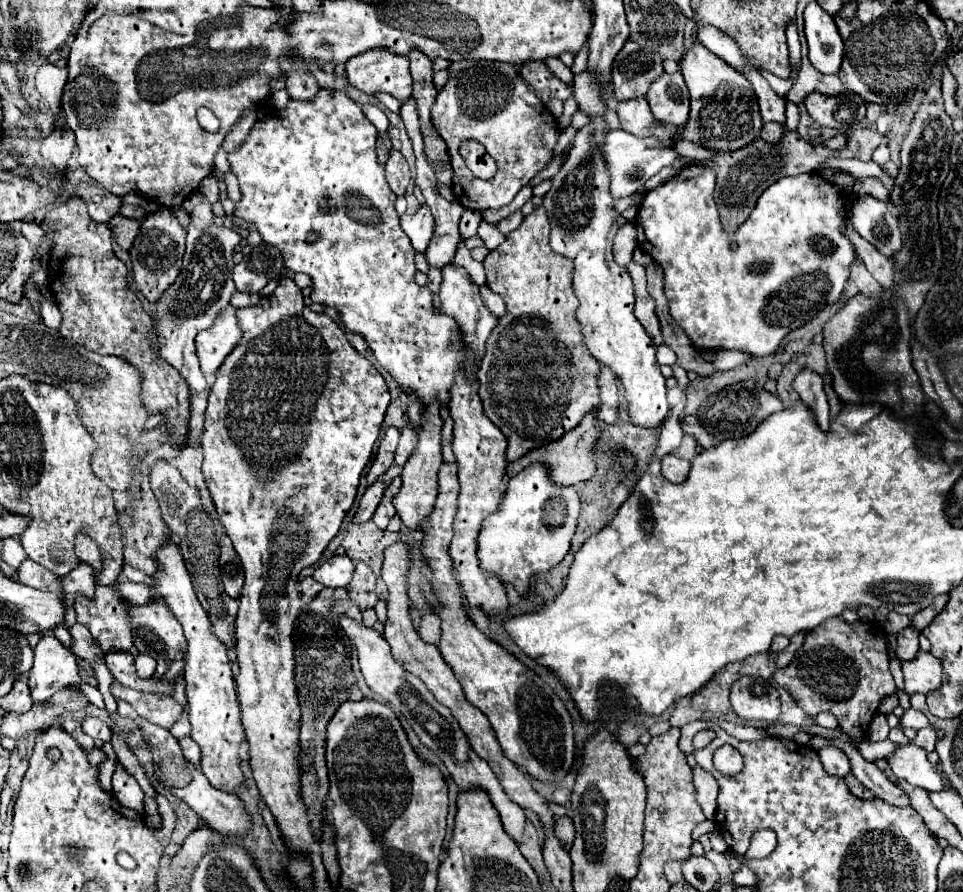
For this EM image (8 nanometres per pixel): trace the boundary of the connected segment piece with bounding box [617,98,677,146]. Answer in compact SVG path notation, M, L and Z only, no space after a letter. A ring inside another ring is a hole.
M633 98L617 104L617 116L621 122L621 130L637 136L637 138L655 138L663 146L675 144L677 126L675 124L663 124L655 120L651 114L651 108L645 98Z

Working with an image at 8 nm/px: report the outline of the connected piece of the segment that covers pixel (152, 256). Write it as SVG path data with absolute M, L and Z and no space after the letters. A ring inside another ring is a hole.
M161 208L141 222L141 230L129 254L133 264L133 280L149 302L155 302L163 294L163 290L167 290L171 282L175 282L175 278L181 272L183 252L185 252L185 230L179 226L177 218L169 208Z

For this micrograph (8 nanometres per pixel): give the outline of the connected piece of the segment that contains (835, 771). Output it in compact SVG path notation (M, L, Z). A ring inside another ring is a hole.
M823 746L819 750L819 758L823 762L823 768L833 776L843 776L845 778L851 772L849 758L845 756L845 752L841 752L835 746Z

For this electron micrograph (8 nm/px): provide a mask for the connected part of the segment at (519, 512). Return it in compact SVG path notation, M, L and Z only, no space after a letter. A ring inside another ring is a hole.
M533 464L527 472L509 480L507 492L499 504L499 512L491 514L477 538L477 558L483 572L495 574L501 582L509 582L519 596L529 596L533 574L547 574L569 552L579 516L579 494L575 488L555 488L547 480L547 468Z

